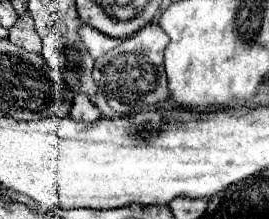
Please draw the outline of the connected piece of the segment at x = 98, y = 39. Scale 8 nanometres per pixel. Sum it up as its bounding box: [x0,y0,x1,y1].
[81,26,131,58]

